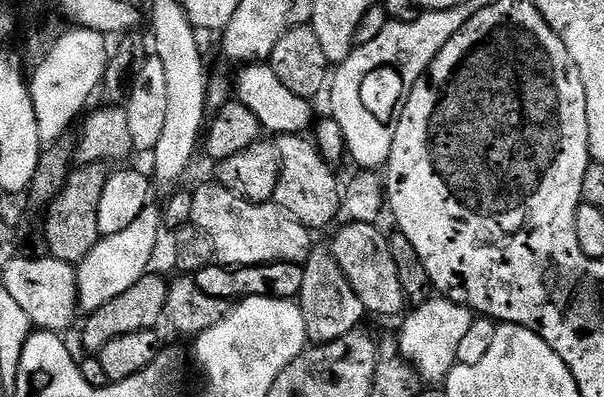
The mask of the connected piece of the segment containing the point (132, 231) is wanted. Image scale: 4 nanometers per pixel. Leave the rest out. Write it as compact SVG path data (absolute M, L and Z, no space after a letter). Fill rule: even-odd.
M148 206L135 218L127 229L114 236L107 236L98 240L96 246L76 265L77 269L77 298L80 307L86 313L99 310L111 298L119 298L123 290L135 286L139 278L143 278L149 271L149 263L157 252L157 243L163 233L163 212L160 207Z

